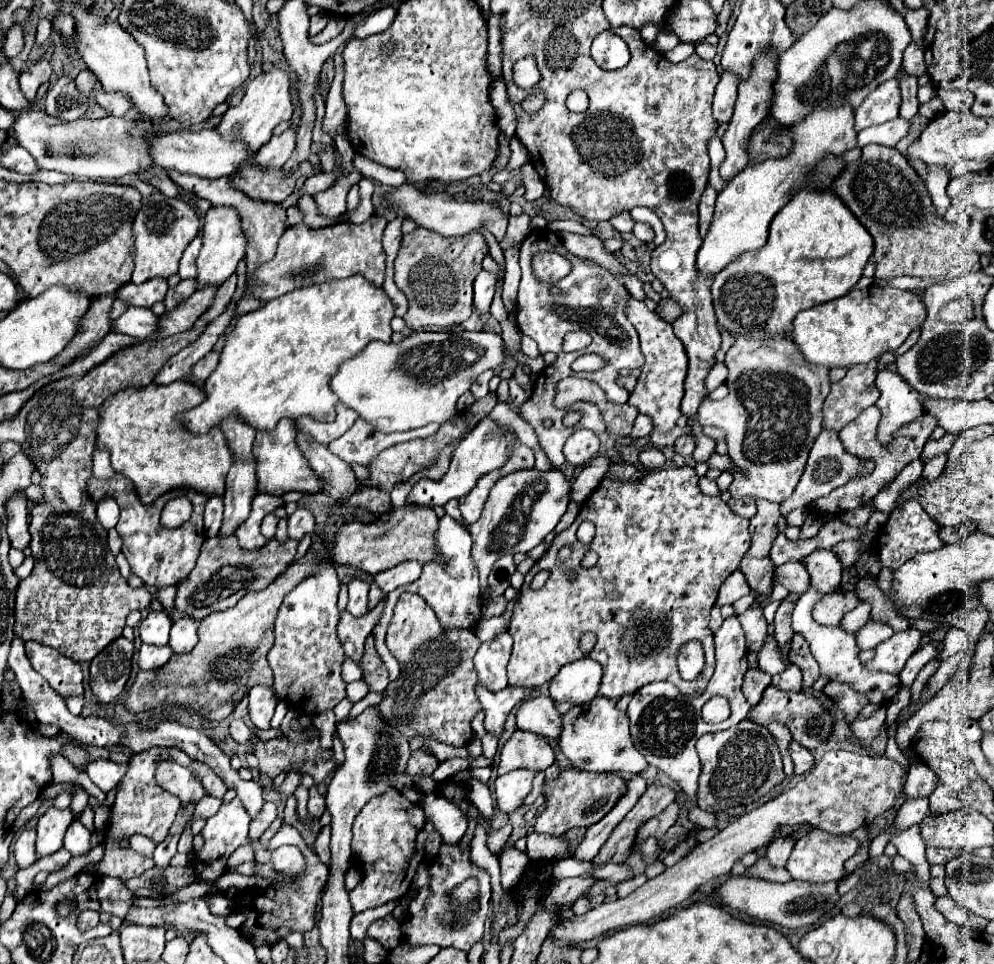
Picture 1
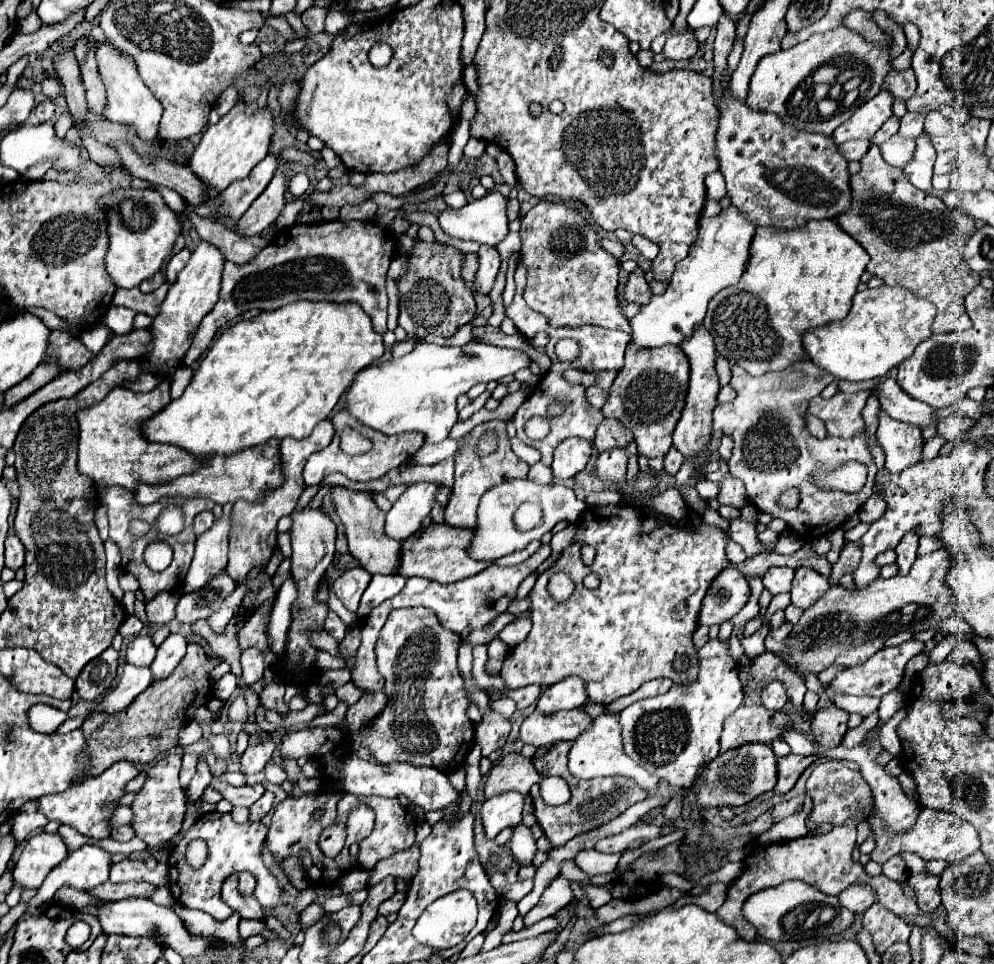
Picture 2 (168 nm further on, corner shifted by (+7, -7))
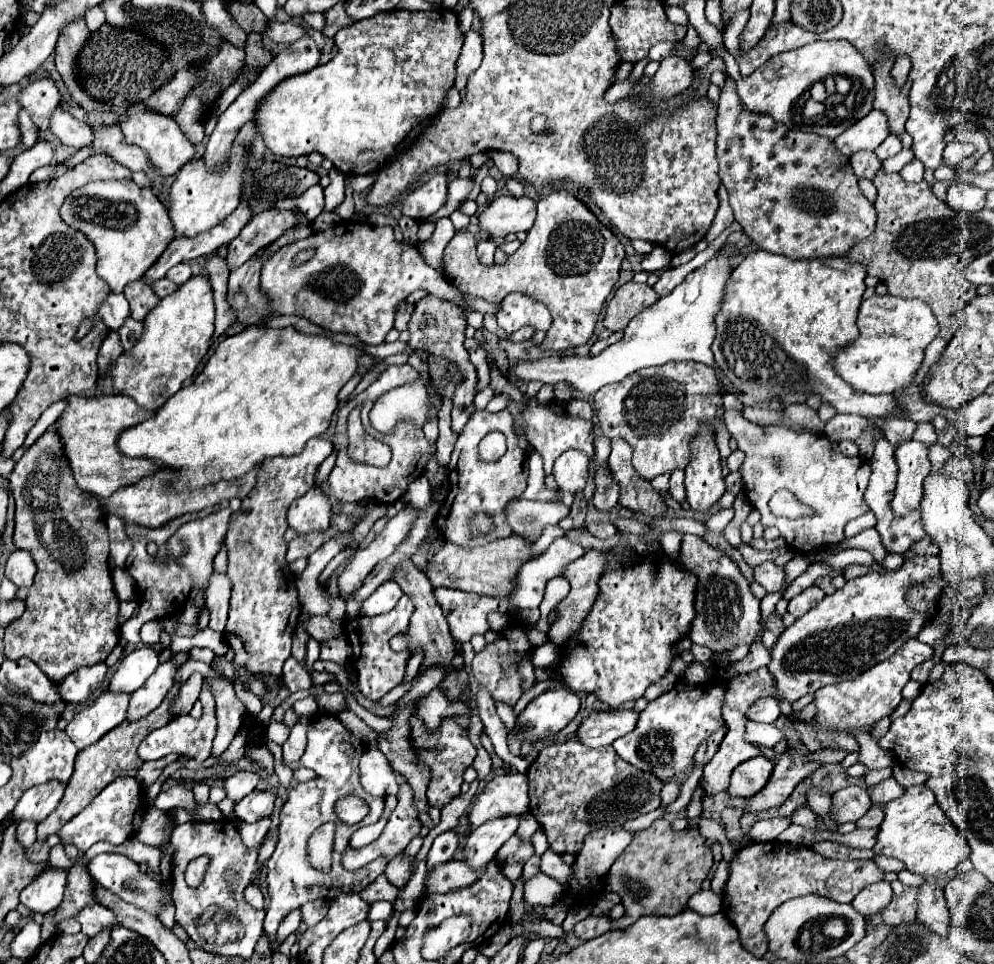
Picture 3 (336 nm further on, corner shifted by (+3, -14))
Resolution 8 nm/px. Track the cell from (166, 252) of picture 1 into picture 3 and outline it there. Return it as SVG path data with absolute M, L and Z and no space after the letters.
M96 180L80 186L74 190L60 208L60 218L74 230L82 232L96 248L98 264L96 272L102 280L108 282L112 292L122 292L128 282L140 280L142 272L146 272L166 250L170 244L170 234L174 234L170 226L170 216L166 214L164 204L156 198L156 194L150 188L140 188L134 180Z

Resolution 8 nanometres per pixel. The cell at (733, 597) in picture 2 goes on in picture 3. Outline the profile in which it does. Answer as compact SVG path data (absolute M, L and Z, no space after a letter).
M686 534L676 564L688 572L694 572L698 578L694 596L696 616L688 632L688 638L694 644L706 646L714 654L720 654L732 650L734 646L750 646L760 638L760 600L752 596L746 578L726 554L712 548L702 538Z

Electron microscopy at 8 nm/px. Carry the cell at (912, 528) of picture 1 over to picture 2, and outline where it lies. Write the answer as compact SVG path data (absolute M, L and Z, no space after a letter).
M908 531L908 533L902 537L902 541L898 543L898 547L894 549L896 555L898 555L898 561L896 561L896 565L898 565L898 575L906 575L906 571L910 571L912 563L916 561L918 539L920 539L918 533Z

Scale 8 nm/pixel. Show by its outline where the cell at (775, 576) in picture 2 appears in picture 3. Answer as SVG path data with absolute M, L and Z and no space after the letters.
M764 562L754 568L754 582L764 586L768 592L780 590L784 586L784 570L774 562Z

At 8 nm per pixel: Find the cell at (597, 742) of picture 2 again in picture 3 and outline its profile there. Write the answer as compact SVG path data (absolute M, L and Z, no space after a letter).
M666 782L664 786L662 786L662 804L666 806L666 804L672 804L678 796L680 796L680 784L678 782Z

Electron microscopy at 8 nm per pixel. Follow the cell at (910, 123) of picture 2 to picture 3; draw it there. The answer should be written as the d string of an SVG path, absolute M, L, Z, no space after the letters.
M902 150L898 156L888 158L886 162L882 162L884 172L900 172L912 158L914 158L914 152L912 150Z

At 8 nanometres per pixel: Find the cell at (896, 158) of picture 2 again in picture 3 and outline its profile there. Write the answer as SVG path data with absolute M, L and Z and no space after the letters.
M912 160L910 164L906 164L906 166L902 168L900 176L902 176L906 182L922 182L922 178L924 178L924 166L922 166L922 162Z

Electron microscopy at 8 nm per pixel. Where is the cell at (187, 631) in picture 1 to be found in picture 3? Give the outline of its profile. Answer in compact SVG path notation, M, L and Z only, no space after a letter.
M172 660L160 664L158 670L146 680L146 686L142 686L142 690L138 690L138 694L132 694L128 712L126 712L128 722L140 720L146 714L150 714L154 708L160 706L166 692L174 686L174 680L172 680L174 672L176 672L176 666Z

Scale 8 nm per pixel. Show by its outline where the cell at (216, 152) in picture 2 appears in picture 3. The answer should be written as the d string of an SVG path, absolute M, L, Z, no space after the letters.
M234 144L232 146L232 158L226 162L226 168L222 172L210 172L206 170L202 160L190 162L190 166L184 166L170 188L170 204L168 204L168 216L174 226L174 238L192 238L198 236L222 220L226 220L236 206L240 204L242 196L242 178L246 172L250 158L248 150L244 146Z

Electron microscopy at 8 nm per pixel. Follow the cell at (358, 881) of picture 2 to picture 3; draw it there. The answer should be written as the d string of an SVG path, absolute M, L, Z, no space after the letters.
M404 852L394 856L388 866L386 866L386 878L396 886L396 888L404 888L406 882L410 880L412 872L412 864L414 864L414 856L406 856Z

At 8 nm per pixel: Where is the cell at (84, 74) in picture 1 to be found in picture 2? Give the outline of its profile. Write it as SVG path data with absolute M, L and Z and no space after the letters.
M64 111L62 115L60 115L60 119L56 121L56 125L54 125L54 129L56 129L56 133L58 135L66 135L66 131L70 129L74 125L74 121L72 121L72 115L70 115L69 111Z

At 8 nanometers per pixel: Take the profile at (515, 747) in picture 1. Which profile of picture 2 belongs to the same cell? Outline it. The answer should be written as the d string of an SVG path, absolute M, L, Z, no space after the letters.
M508 753L498 763L492 765L486 779L486 797L494 797L502 791L520 791L526 795L534 783L540 783L540 775L534 769L530 757L522 753Z

